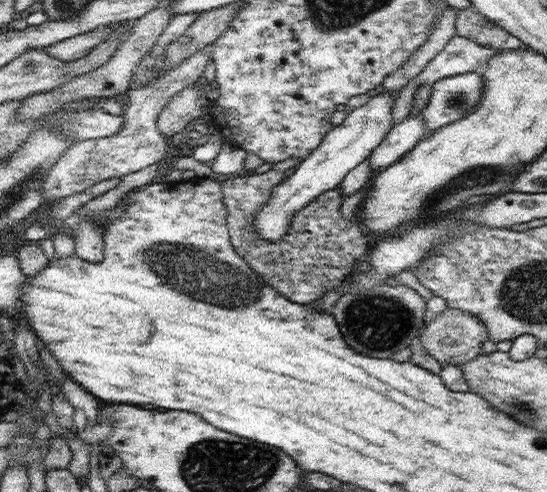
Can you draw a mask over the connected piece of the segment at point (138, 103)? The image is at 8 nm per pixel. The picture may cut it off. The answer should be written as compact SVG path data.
M208 46L200 49L174 69L158 76L156 81L149 82L145 86L129 88L127 91L129 101L124 109L124 124L121 131L109 137L85 139L67 146L42 181L40 192L44 201L52 203L57 199L81 193L100 181L121 179L169 156L167 137L158 128L162 110L176 93L202 79L202 73L209 61L211 61L211 47Z

